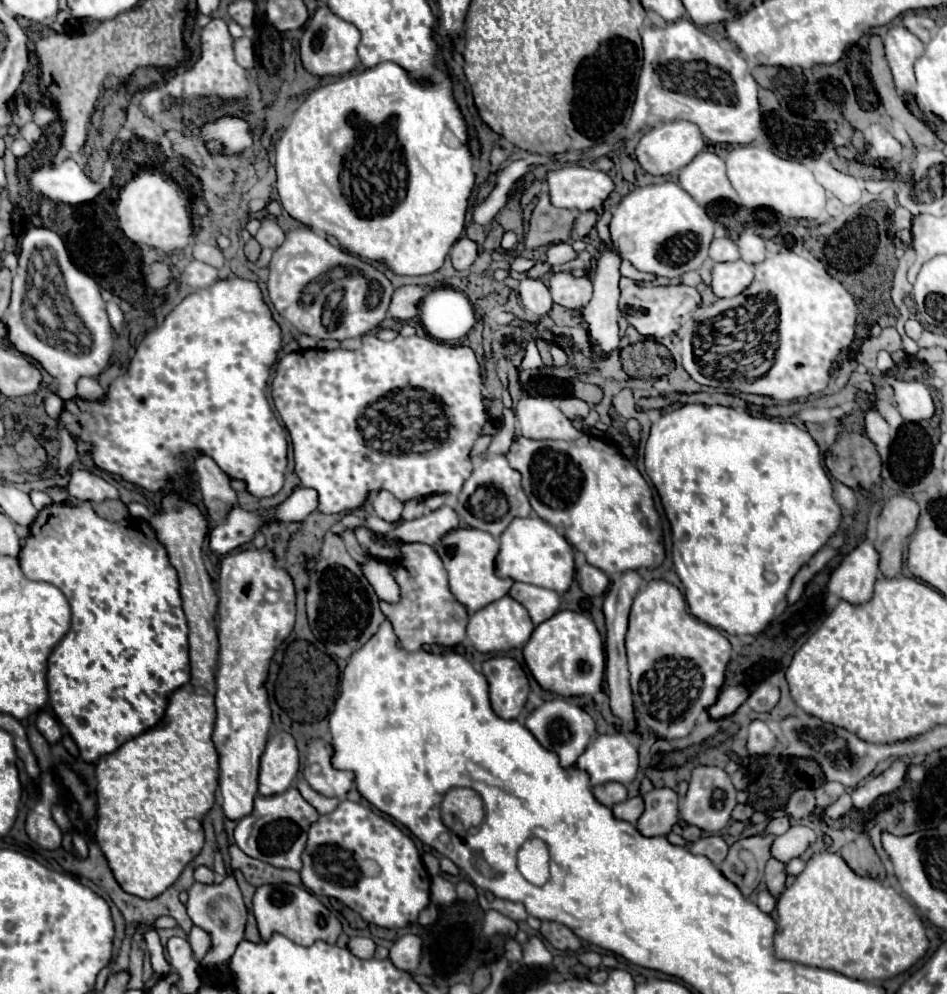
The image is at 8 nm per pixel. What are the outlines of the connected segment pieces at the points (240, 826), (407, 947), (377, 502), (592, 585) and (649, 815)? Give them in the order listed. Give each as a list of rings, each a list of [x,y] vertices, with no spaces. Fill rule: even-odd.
[[[291,786],[277,796],[255,796],[253,812],[237,822],[233,830],[233,840],[239,850],[255,860],[267,862],[275,868],[301,870],[301,852],[305,850],[307,830],[317,818],[317,810],[303,800],[295,786]]]
[[[407,934],[403,938],[399,938],[391,952],[389,958],[391,962],[399,968],[399,970],[407,970],[407,972],[415,972],[417,970],[417,962],[421,962],[421,938],[415,934]]]
[[[379,490],[377,496],[373,498],[373,510],[379,518],[383,518],[387,522],[395,522],[401,516],[403,504],[401,504],[401,500],[393,498],[393,494],[389,494],[387,490]]]
[[[591,564],[581,566],[575,578],[587,596],[601,596],[609,588],[609,576]]]
[[[653,788],[643,796],[645,812],[637,820],[637,828],[643,836],[665,836],[679,820],[677,802],[679,796],[671,788]]]

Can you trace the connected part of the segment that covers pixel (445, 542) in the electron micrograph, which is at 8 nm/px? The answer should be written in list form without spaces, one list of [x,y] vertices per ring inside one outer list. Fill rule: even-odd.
[[[457,528],[441,538],[441,542],[437,544],[437,550],[449,574],[451,592],[461,604],[467,606],[469,612],[477,612],[479,608],[503,598],[509,592],[513,580],[499,578],[495,574],[495,556],[499,552],[499,540],[493,538],[491,534],[485,534],[483,530],[473,530],[473,528]]]

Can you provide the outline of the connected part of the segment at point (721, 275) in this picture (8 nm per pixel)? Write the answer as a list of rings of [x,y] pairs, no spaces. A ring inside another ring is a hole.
[[[735,260],[735,262],[723,262],[715,264],[713,268],[713,282],[711,290],[719,298],[733,298],[741,294],[749,284],[753,282],[753,266]]]

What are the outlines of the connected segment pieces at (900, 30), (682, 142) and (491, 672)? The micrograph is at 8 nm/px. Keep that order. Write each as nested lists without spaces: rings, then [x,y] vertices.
[[[893,26],[885,34],[883,42],[885,56],[895,80],[895,88],[901,92],[913,92],[915,86],[913,64],[923,54],[923,42],[903,26]]]
[[[663,122],[661,126],[655,126],[651,132],[647,132],[635,150],[635,156],[641,164],[641,168],[649,174],[663,176],[663,174],[673,174],[679,172],[683,166],[687,166],[701,150],[703,150],[703,134],[693,122]]]
[[[495,656],[483,662],[483,674],[489,682],[491,708],[505,720],[515,720],[527,700],[529,682],[517,660]]]

